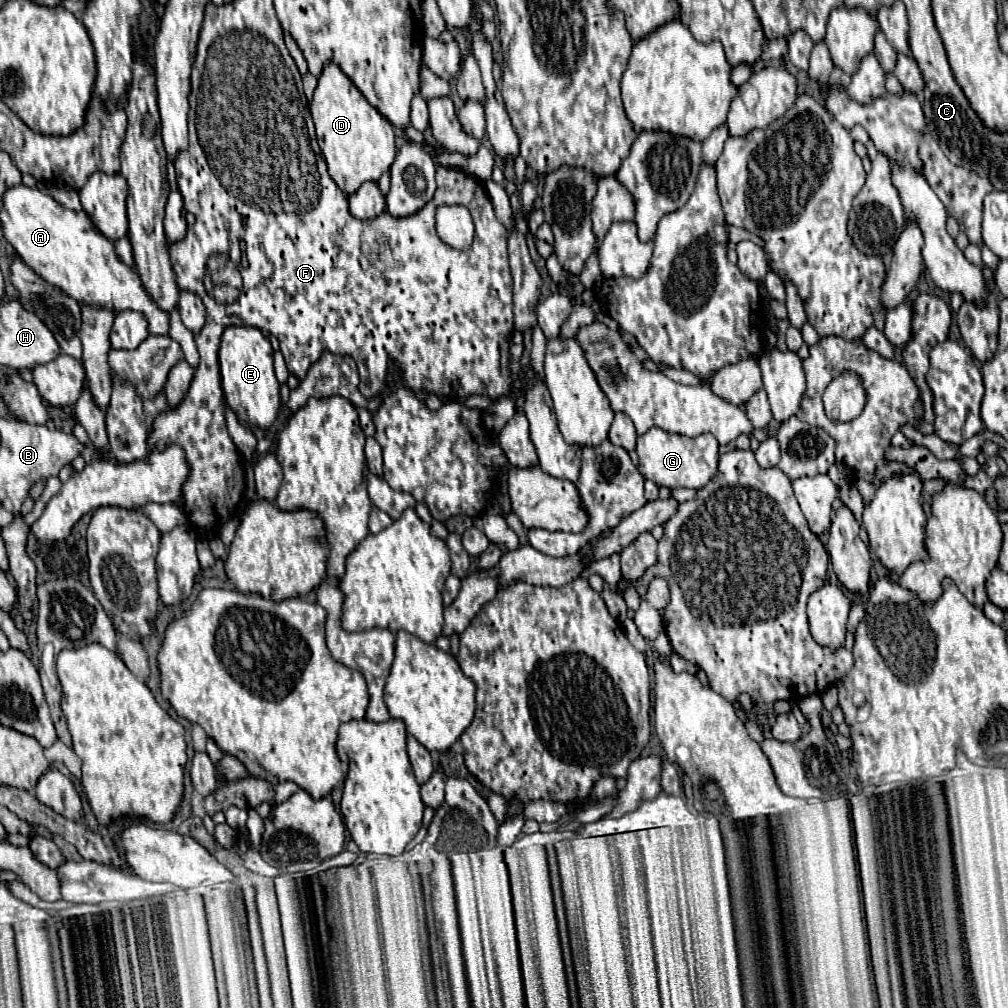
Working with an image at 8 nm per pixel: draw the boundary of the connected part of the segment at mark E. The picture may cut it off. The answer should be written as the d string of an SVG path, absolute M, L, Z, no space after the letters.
M227 326L221 336L219 366L225 402L237 418L261 428L271 426L281 406L279 382L273 372L273 348L261 330L251 326Z

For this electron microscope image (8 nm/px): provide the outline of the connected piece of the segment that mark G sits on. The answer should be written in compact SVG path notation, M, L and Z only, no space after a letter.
M651 428L645 434L637 436L637 454L639 454L639 472L643 478L653 480L657 486L673 488L703 488L717 472L719 462L719 444L711 434L697 438L687 438L679 434L665 432L661 428Z

